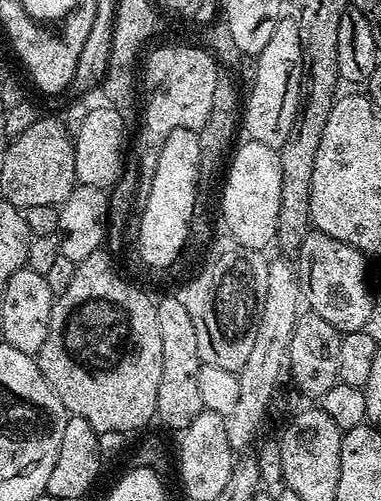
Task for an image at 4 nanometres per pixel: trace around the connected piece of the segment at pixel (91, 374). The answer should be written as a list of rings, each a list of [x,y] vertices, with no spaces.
[[[104,248],[77,262],[77,270],[67,291],[56,294],[51,311],[47,340],[36,353],[37,366],[59,395],[65,410],[74,417],[87,419],[97,433],[119,431],[132,435],[157,416],[159,379],[163,376],[163,339],[159,339],[159,319],[154,298],[124,281],[113,266],[114,258]]]

